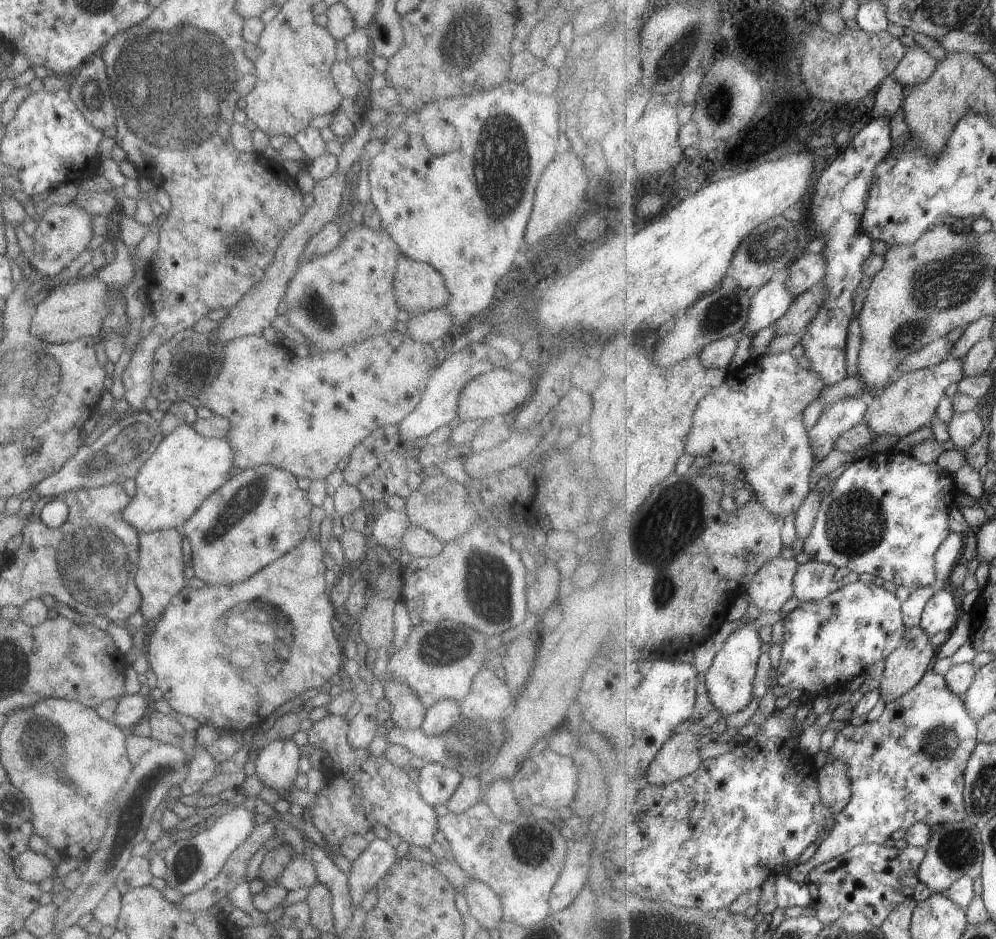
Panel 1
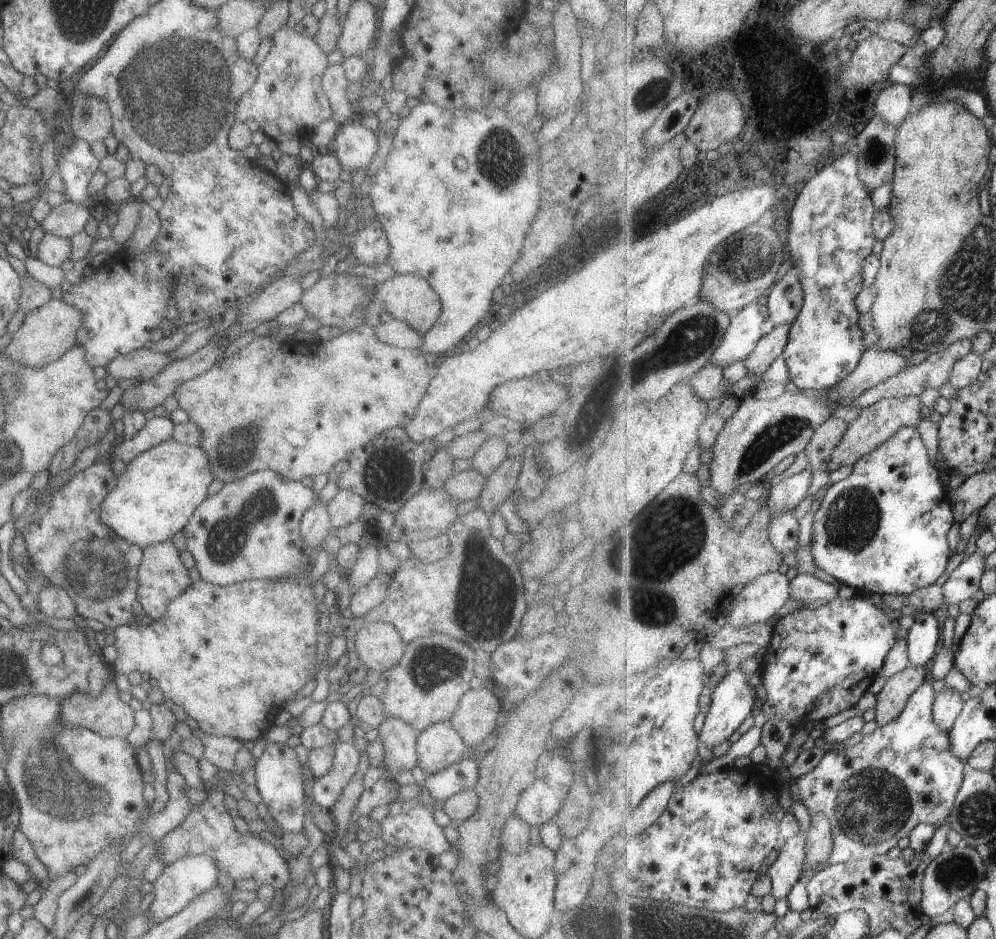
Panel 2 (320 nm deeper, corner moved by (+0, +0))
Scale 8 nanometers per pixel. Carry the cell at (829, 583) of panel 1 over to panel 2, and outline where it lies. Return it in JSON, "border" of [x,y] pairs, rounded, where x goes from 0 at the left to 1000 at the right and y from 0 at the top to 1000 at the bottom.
{"border":[[[802,609],[793,618],[794,621],[794,637],[800,638],[810,643],[818,641],[818,639],[839,638],[842,626],[838,622],[831,622],[822,618],[817,612]]]}

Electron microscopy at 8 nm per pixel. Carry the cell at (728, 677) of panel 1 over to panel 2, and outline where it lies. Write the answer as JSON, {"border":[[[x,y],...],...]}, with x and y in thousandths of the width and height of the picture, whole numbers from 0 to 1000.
{"border":[[[735,712],[728,719],[725,727],[716,735],[714,739],[714,750],[711,759],[708,761],[708,770],[703,777],[703,789],[710,797],[718,797],[724,790],[733,788],[735,782],[750,767],[754,767],[754,758],[758,755],[759,739],[756,732],[752,728],[753,719],[744,716],[743,712]]]}

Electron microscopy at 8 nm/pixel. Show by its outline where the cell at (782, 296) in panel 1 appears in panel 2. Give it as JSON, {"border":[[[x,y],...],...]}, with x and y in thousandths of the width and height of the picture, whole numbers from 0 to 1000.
{"border":[[[760,321],[736,332],[734,340],[724,366],[713,383],[714,388],[724,392],[730,392],[740,384],[747,384],[765,361],[764,351],[768,337],[764,334],[764,326]]]}

